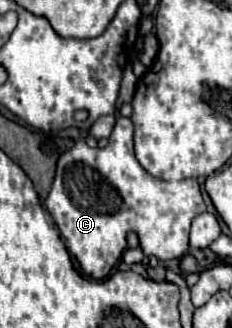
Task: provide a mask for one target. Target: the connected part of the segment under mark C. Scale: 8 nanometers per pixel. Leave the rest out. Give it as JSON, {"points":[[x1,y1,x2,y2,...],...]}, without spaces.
{"points":[[121,116,121,118,117,118,117,124,115,124,115,128,113,128,113,132,111,132,111,136,109,136,109,144,107,144,105,148,89,148,89,146,85,144,85,140,79,140,71,150,67,150,67,152,63,152,63,154,61,154,61,158,59,158,59,162,57,162,57,174,55,174,55,180,53,180,51,192,49,192,47,200,45,200,45,206,47,206,47,212,51,214,51,218,55,220,57,228,59,228,59,232,61,232,61,238,63,238,63,242,67,244,69,254,77,260,77,264,79,264,81,272,83,272,85,276,93,278,93,280,107,278,107,276,111,274,111,270,119,264,119,260,121,260,121,256,123,256,123,252,125,252,125,248,127,248,125,236,127,236,127,232,129,232,129,230,137,232,137,236,139,236,139,242,141,242,141,246,143,246,145,256,155,256,155,258,159,258,159,260,173,260,173,258,181,258,181,256,189,250,189,224,191,224,191,220,193,220,197,214,205,212,205,202,203,202,201,188,199,188,197,180,187,178,187,180,179,180,179,182,165,182,165,180,157,180,157,178,149,176,149,174,141,168,141,164,137,162,137,158,135,158,135,154,133,154,133,124,131,124,131,120,129,120,129,118,123,118,123,116]]}

